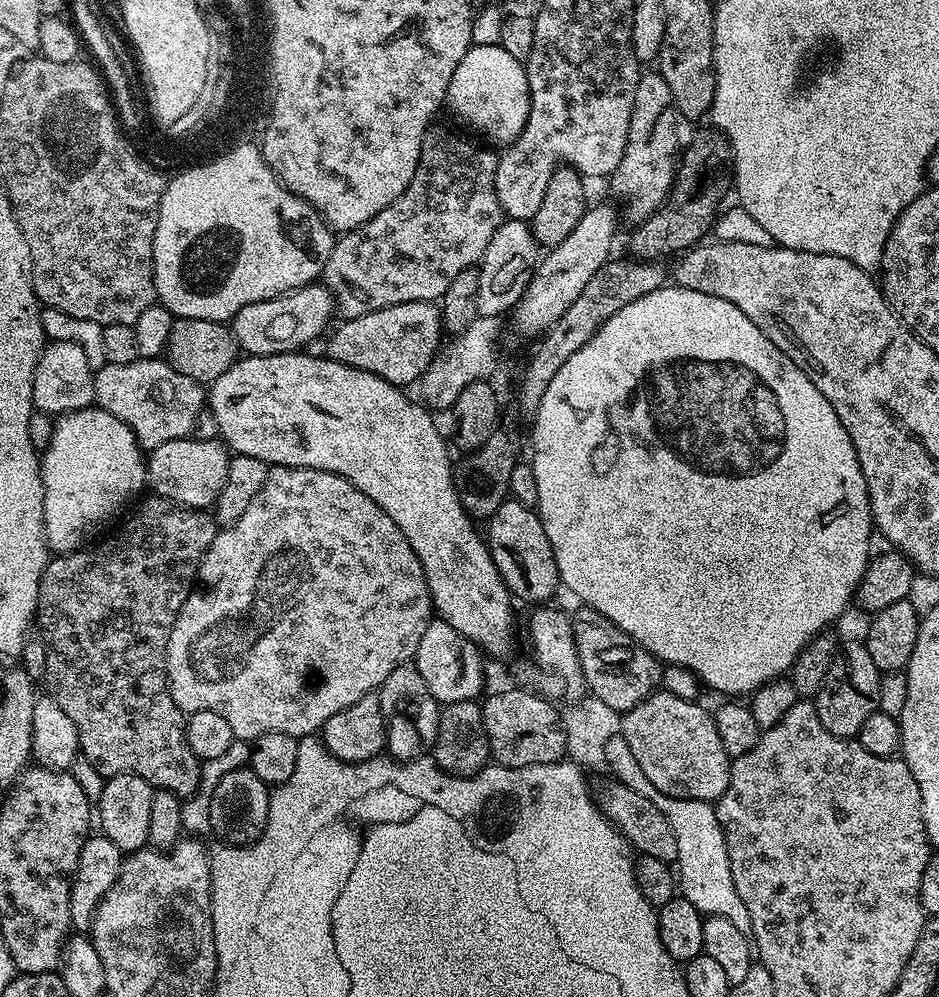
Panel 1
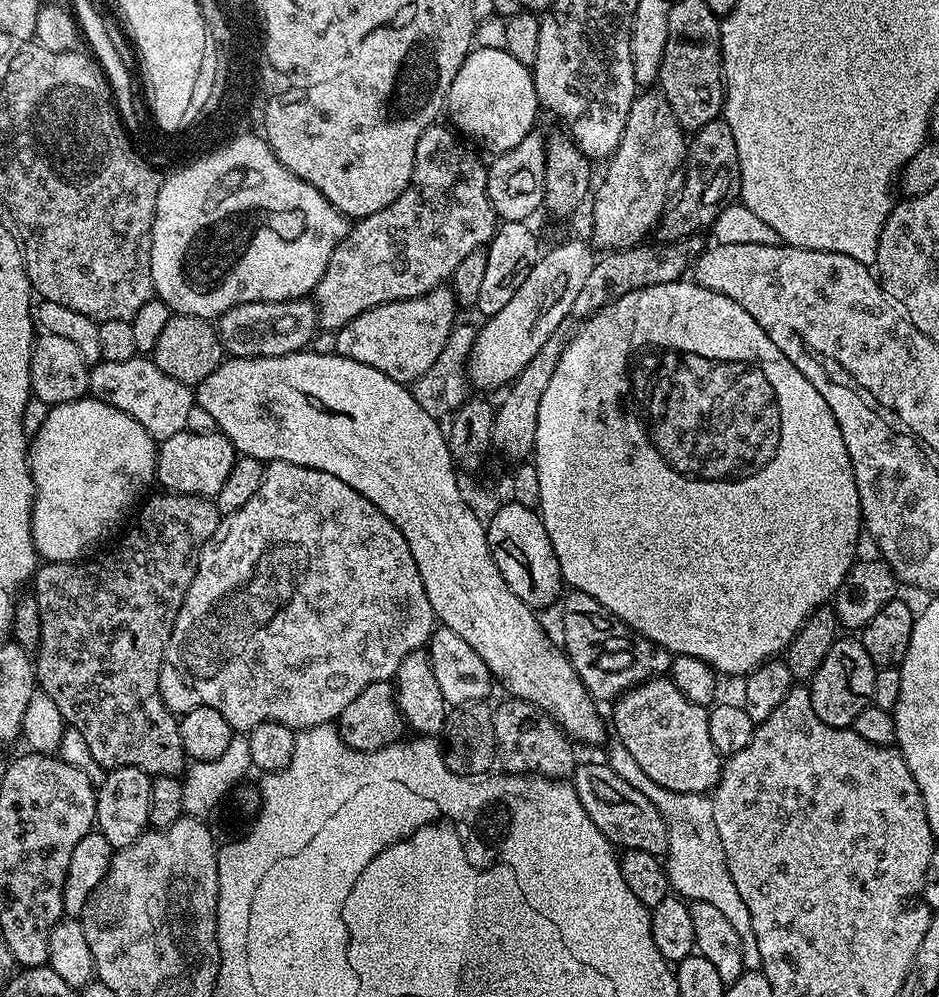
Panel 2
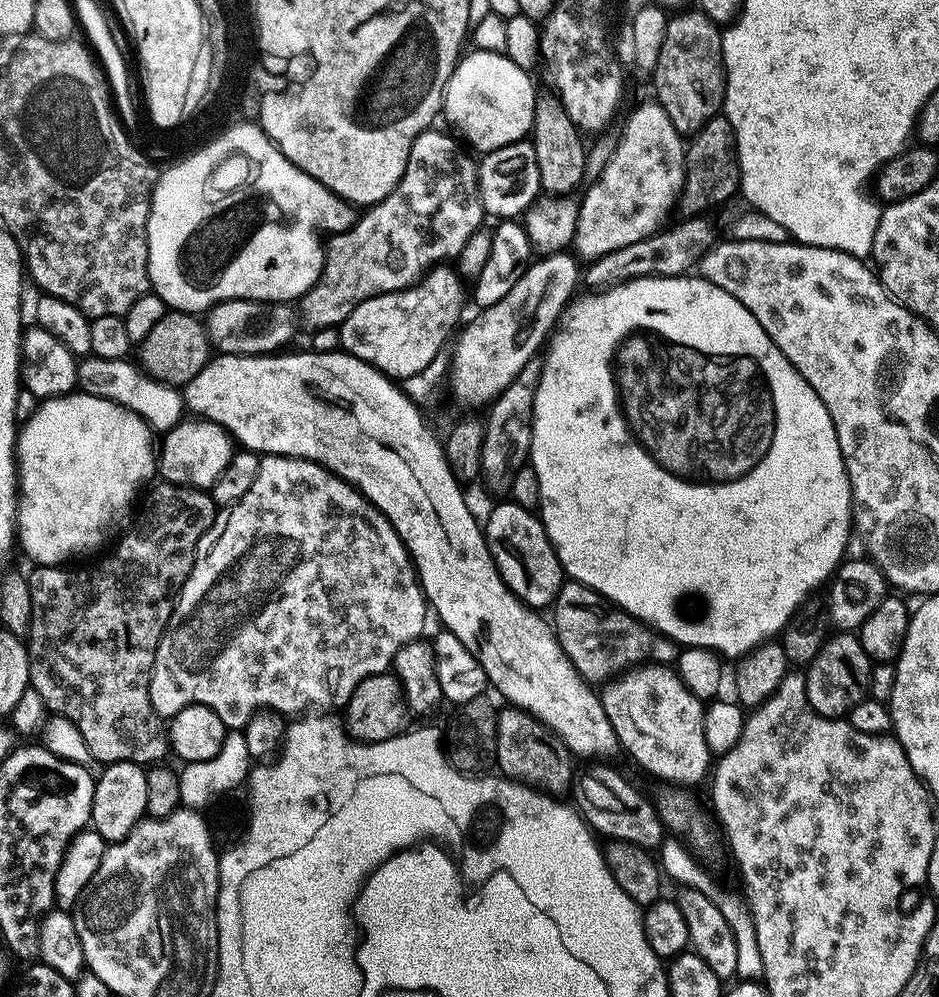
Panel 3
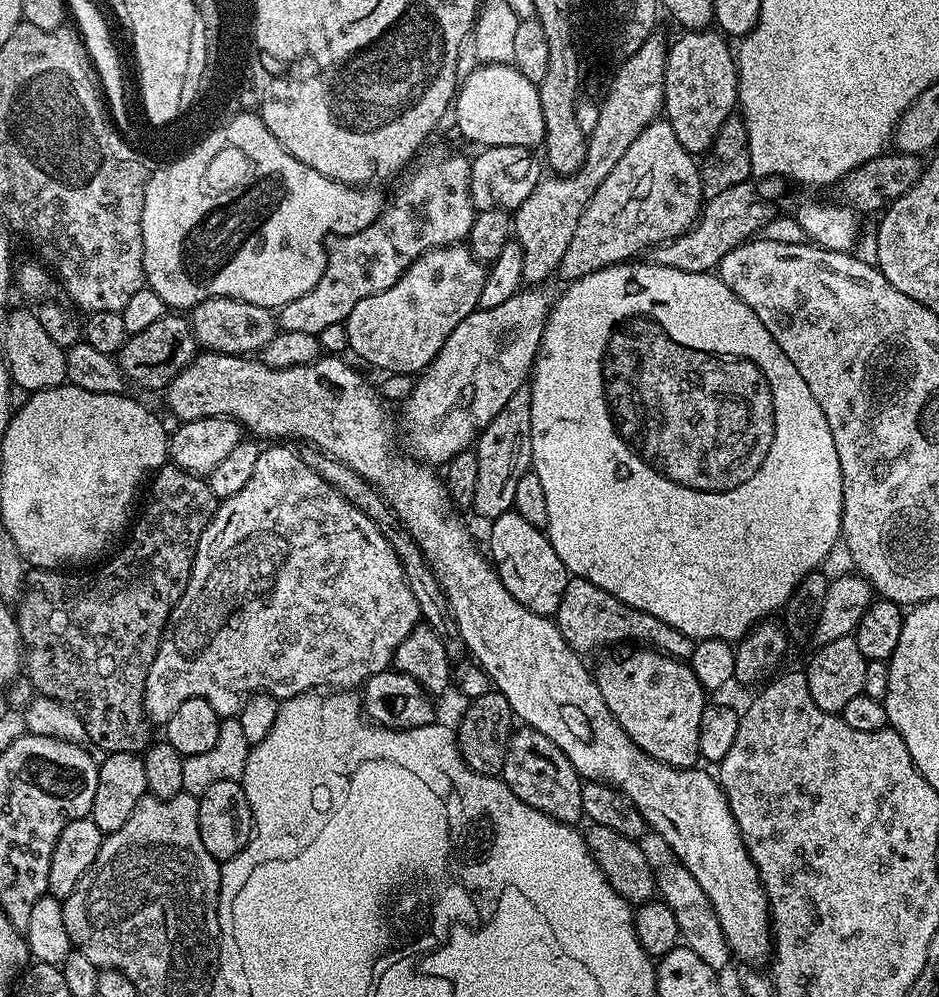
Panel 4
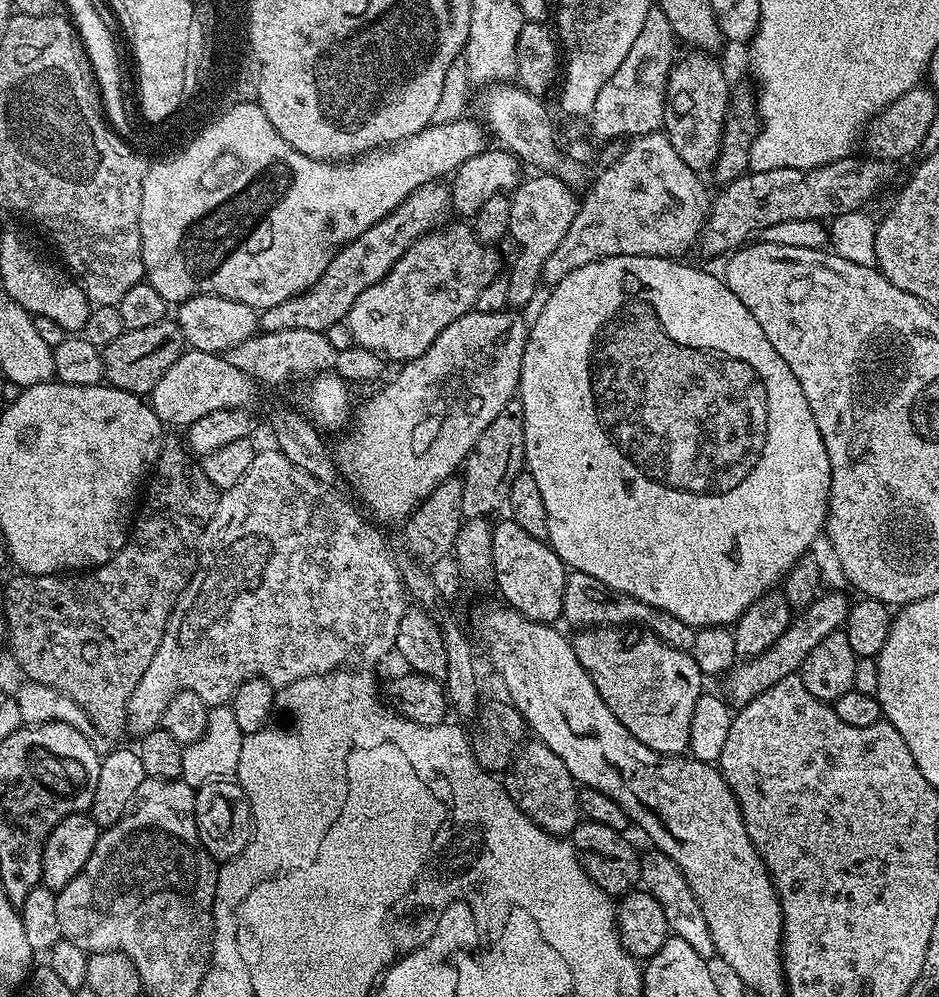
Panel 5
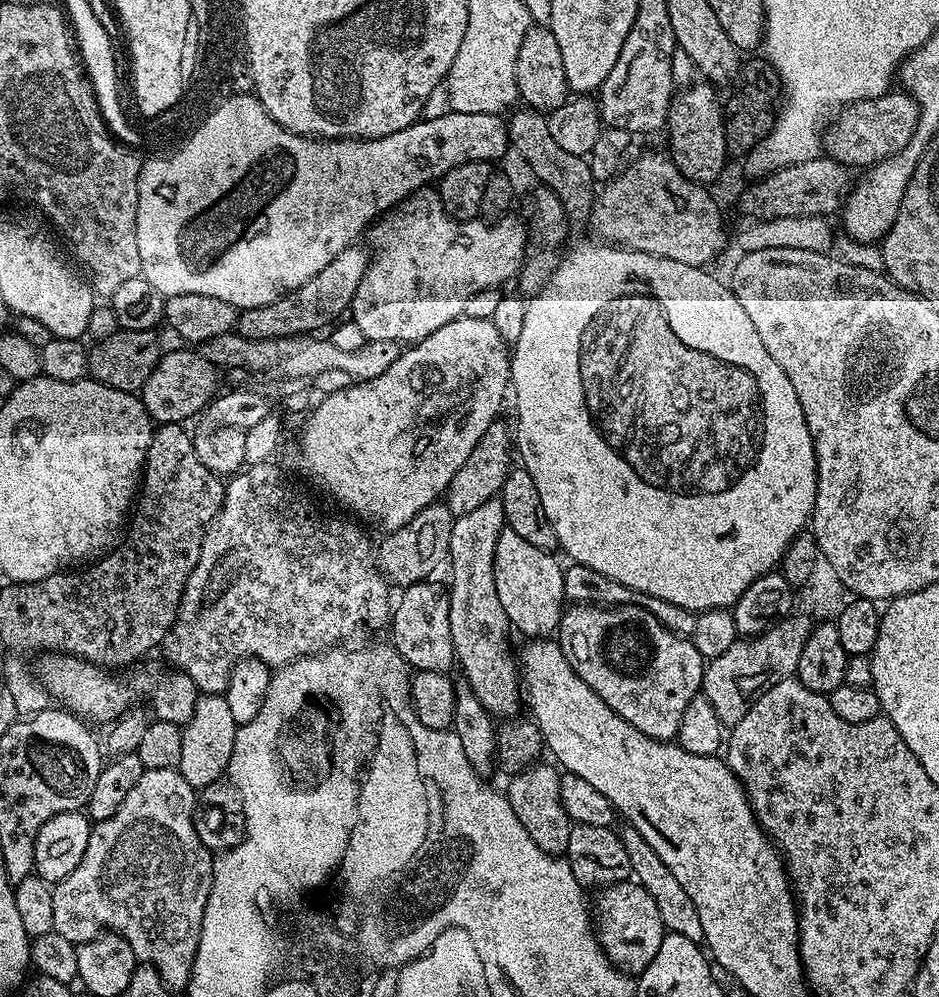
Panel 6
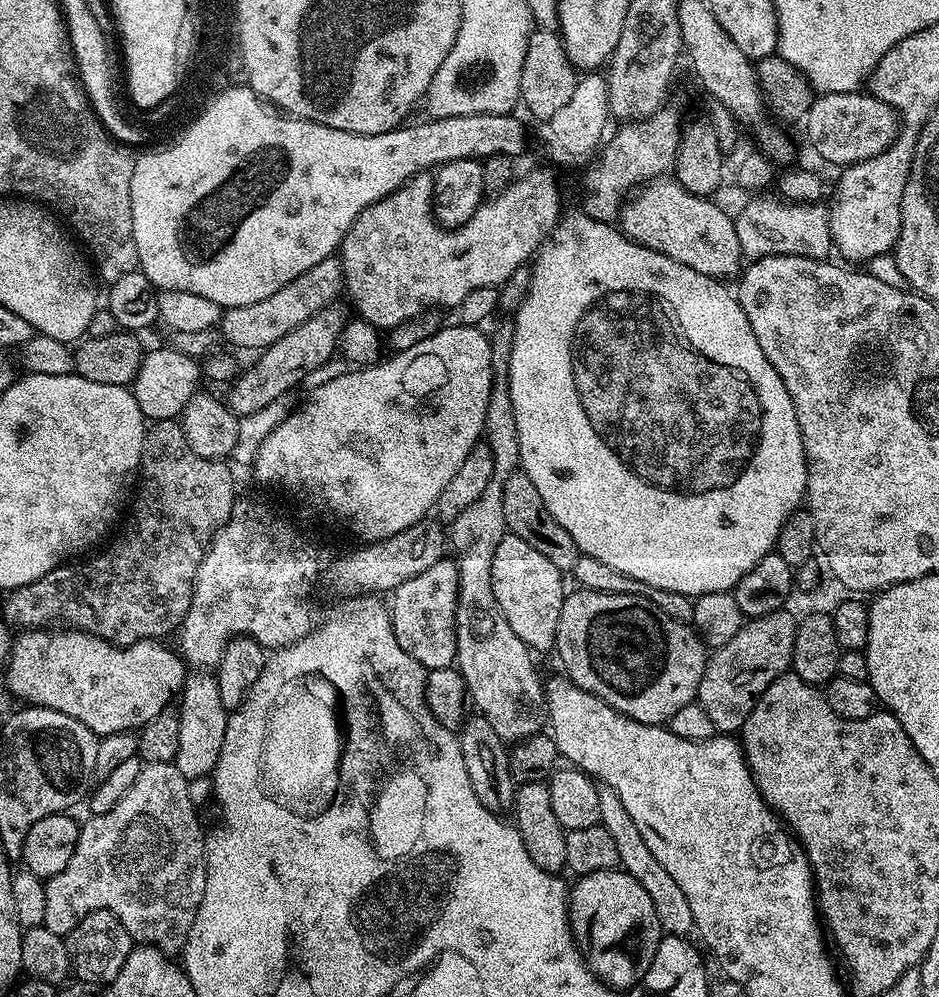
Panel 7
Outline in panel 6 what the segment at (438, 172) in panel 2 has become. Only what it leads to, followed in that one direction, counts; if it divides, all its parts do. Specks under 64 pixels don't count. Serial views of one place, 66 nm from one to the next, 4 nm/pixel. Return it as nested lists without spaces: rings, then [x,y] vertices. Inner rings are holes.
[[[360,247],[344,248],[330,266],[318,270],[318,274],[314,274],[310,282],[298,286],[298,290],[288,292],[266,306],[243,309],[237,315],[235,331],[246,339],[278,339],[304,333],[316,334],[321,331],[319,328],[327,329],[333,322],[339,321],[351,309],[358,282],[362,282],[370,263],[369,249]]]

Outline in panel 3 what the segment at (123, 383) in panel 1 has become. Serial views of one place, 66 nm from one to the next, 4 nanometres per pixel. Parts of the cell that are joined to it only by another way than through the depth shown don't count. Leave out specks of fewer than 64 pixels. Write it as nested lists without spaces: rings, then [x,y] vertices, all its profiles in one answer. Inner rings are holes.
[[[94,355],[83,357],[76,365],[76,382],[79,391],[88,392],[98,398],[106,398],[110,402],[118,402],[134,414],[138,414],[152,427],[153,433],[168,432],[175,424],[179,424],[185,415],[184,398],[179,387],[162,384],[160,381],[147,376],[143,368],[131,359],[115,360],[114,358],[98,358]]]

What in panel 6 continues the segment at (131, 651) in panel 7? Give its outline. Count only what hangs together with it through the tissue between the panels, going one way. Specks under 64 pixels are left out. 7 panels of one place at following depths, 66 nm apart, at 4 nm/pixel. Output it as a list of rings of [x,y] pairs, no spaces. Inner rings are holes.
[[[44,654],[41,657],[36,666],[34,664],[35,678],[49,692],[57,705],[63,706],[89,725],[111,725],[139,701],[136,700],[139,696],[148,696],[149,702],[152,703],[151,715],[158,720],[183,726],[194,714],[198,689],[196,683],[184,672],[175,670],[163,672],[160,668],[137,667],[132,670],[137,672],[113,674],[97,665],[89,664],[86,660],[81,660],[79,656]]]

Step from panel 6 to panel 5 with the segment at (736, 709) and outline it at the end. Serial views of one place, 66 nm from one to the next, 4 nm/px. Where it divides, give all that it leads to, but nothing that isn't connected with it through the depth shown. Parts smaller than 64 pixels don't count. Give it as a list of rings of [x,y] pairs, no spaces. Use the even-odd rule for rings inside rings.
[[[828,590],[817,596],[812,605],[803,609],[793,619],[786,634],[782,634],[782,638],[778,638],[778,642],[774,646],[770,646],[770,650],[751,658],[741,659],[723,677],[725,688],[723,691],[726,693],[727,699],[736,706],[749,704],[754,698],[758,698],[758,694],[762,694],[767,688],[774,686],[774,682],[782,682],[782,678],[797,675],[802,662],[806,662],[806,654],[810,654],[810,650],[814,650],[814,646],[818,646],[818,642],[822,642],[822,638],[843,629],[850,607],[850,600],[847,600],[843,594],[844,592],[840,590]]]

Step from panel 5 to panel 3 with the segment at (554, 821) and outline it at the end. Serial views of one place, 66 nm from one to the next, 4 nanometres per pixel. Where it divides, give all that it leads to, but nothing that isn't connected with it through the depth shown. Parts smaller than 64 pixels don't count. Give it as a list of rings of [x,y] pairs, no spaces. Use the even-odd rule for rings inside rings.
[[[506,706],[498,718],[500,736],[496,739],[496,764],[507,779],[517,784],[526,784],[547,794],[562,794],[573,787],[572,763],[574,757],[568,747],[544,723],[535,720],[530,713],[520,708]]]

